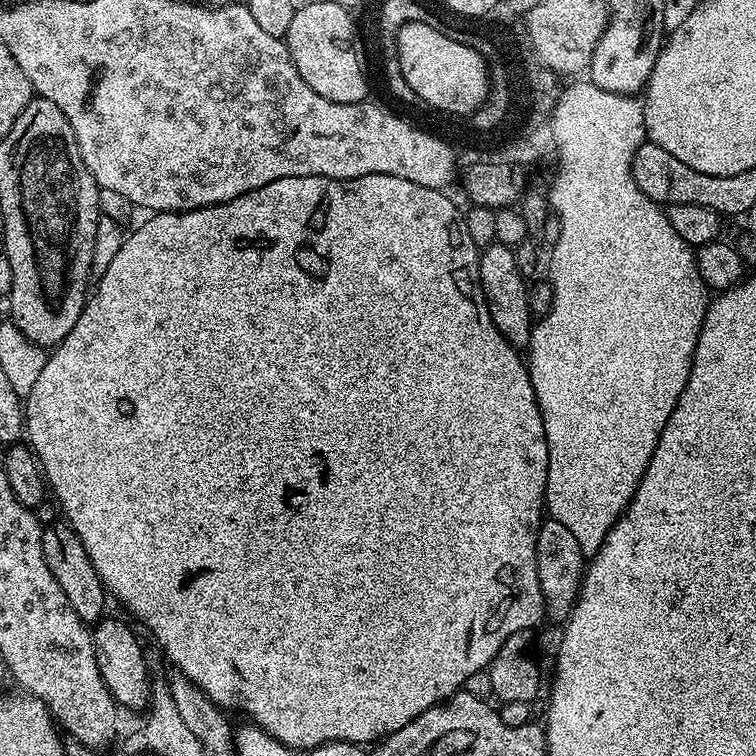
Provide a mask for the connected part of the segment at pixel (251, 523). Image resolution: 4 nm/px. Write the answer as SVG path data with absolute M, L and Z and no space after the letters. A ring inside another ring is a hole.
M366 174L366 175L365 175L365 176L363 176L363 177L362 177L362 178L350 178L350 179L349 179L349 180L335 180L335 179L334 179L334 178L326 178L326 177L325 177L325 176L291 176L291 177L290 177L290 178L278 178L278 179L277 179L277 180L275 180L275 181L274 181L274 182L270 182L270 183L269 183L269 184L267 184L267 185L266 185L266 186L262 186L262 187L261 187L261 188L259 188L259 189L258 189L258 190L250 190L250 191L249 191L249 192L247 192L247 193L246 193L246 194L242 194L242 195L241 195L241 196L239 196L239 197L238 197L238 198L234 198L234 199L233 199L233 200L231 200L231 201L230 201L230 202L222 202L222 203L221 203L221 204L212 204L212 205L211 205L211 206L209 206L209 208L195 208L195 209L194 209L194 210L190 210L190 211L189 211L189 212L157 212L157 213L155 213L155 214L152 214L152 215L149 215L149 216L148 216L148 217L147 217L147 218L148 218L148 219L149 219L149 220L148 220L148 221L146 221L146 222L145 222L145 224L144 224L144 225L142 225L142 226L141 226L141 228L140 228L140 229L138 229L138 230L137 230L137 232L132 232L132 231L129 231L129 232L128 232L128 233L127 233L127 235L125 235L125 237L124 237L124 244L123 244L123 245L122 245L122 247L121 247L121 248L120 248L120 249L119 249L119 250L118 250L118 254L117 254L117 255L116 255L116 257L114 257L114 262L110 262L110 266L106 266L106 274L102 274L102 275L101 275L101 276L100 276L100 277L99 277L99 278L98 278L98 279L97 279L97 280L96 280L96 281L95 281L95 284L94 284L94 287L93 287L93 288L92 288L92 289L91 289L91 292L90 292L90 295L89 295L89 297L88 297L88 299L87 299L87 300L85 300L85 301L84 301L84 309L83 309L83 310L82 310L82 314L81 314L81 315L80 315L80 317L79 317L79 318L78 318L78 322L77 322L77 323L76 323L76 325L75 325L75 326L74 326L74 330L70 330L70 334L66 334L66 338L65 338L65 339L64 339L64 341L62 341L62 342L61 342L61 344L57 344L57 345L56 345L56 347L55 347L55 348L53 348L53 349L51 349L51 352L50 352L50 355L49 355L49 357L48 357L48 361L47 361L47 362L46 362L46 366L42 366L42 374L41 374L41 376L40 376L40 377L39 377L39 378L38 378L38 382L34 382L34 390L30 390L30 394L29 394L29 395L28 395L28 396L27 396L27 398L26 398L26 403L25 403L25 404L24 404L24 419L25 419L25 421L26 421L26 440L27 440L27 443L28 443L28 444L29 444L29 445L30 445L30 447L31 447L31 449L32 449L32 451L33 451L33 452L35 452L35 454L36 454L36 456L37 456L37 458L38 458L38 459L40 459L40 466L41 466L41 468L43 468L43 469L44 469L44 479L45 479L45 481L46 481L46 484L47 484L47 487L48 487L48 488L49 488L49 489L50 489L50 492L51 492L51 495L52 495L52 492L53 492L53 494L54 494L54 495L56 495L56 500L57 500L57 502L58 502L58 503L60 503L60 508L61 508L61 510L62 510L62 511L64 511L64 516L63 516L63 519L64 519L64 520L65 520L65 521L66 521L66 523L67 523L67 524L69 524L69 526L70 526L70 527L71 527L71 528L73 528L73 530L74 530L74 531L76 531L76 533L77 533L77 534L78 534L78 538L82 538L82 546L83 546L83 547L84 547L84 549L85 549L85 550L86 550L86 554L90 554L90 562L94 562L94 570L98 570L98 578L99 578L99 579L100 579L100 580L101 580L101 581L102 581L102 583L103 583L103 584L104 584L104 587L105 587L105 589L107 589L107 591L108 591L108 592L109 592L109 593L110 593L110 596L111 596L111 599L112 599L112 596L113 596L113 598L114 598L114 599L116 599L116 600L117 600L117 602L118 602L118 603L120 603L120 604L125 604L125 606L126 606L126 607L128 607L128 608L129 608L129 610L130 610L130 611L132 611L132 612L133 612L133 614L134 614L134 615L136 615L136 616L137 616L137 618L138 618L138 619L140 619L140 620L141 620L141 622L142 622L142 623L144 623L144 624L145 624L145 626L146 626L146 627L148 627L148 632L149 632L149 634L150 634L150 635L152 635L152 636L153 636L153 638L154 638L154 639L156 639L156 640L157 640L157 642L158 642L158 643L160 643L160 648L161 648L161 650L162 650L162 651L164 651L164 652L165 652L165 654L166 654L166 655L168 655L168 660L169 660L169 662L170 662L170 663L172 663L172 664L173 664L173 666L174 666L174 667L176 667L176 668L173 668L173 669L175 669L175 671L176 671L176 672L177 672L177 673L179 673L179 675L181 675L181 676L184 676L184 677L185 677L185 678L186 678L186 679L187 679L187 680L189 680L189 681L190 681L190 682L194 682L194 686L198 686L198 687L199 687L199 688L201 688L201 689L202 689L202 691L204 691L204 693L206 693L206 694L207 694L207 695L208 695L208 696L209 696L209 697L210 697L210 699L211 699L211 700L213 700L213 701L214 701L214 702L215 702L215 704L216 704L216 705L218 705L218 706L219 706L219 708L223 708L223 709L225 709L225 710L227 710L227 711L228 711L228 712L229 712L229 713L232 713L232 714L235 714L235 712L245 712L245 714L246 714L246 715L248 715L248 716L249 716L249 718L247 718L247 719L248 719L248 720L249 720L249 721L251 721L251 723L252 723L252 724L253 724L253 725L256 725L256 726L257 726L257 727L259 727L259 728L261 728L261 729L262 729L262 730L263 730L263 731L264 731L264 732L265 732L265 733L266 733L266 734L268 734L268 735L270 735L270 736L272 736L272 737L274 737L274 738L275 738L275 739L276 739L276 740L277 740L277 741L278 741L278 742L280 742L280 743L282 743L282 744L285 744L285 745L286 745L286 746L287 746L287 747L290 747L290 748L292 748L292 749L297 749L297 750L304 750L304 748L305 748L305 750L311 750L311 749L313 749L313 748L317 748L317 747L318 747L318 746L322 746L322 745L323 745L323 744L328 744L328 743L330 743L330 742L331 742L331 740L337 740L337 741L338 741L338 742L346 742L346 743L348 743L348 744L359 744L359 745L361 745L361 746L368 746L368 745L371 745L371 744L372 744L372 743L373 743L373 742L379 742L379 741L381 741L381 740L383 740L383 739L384 739L384 737L385 737L385 736L389 736L389 735L390 735L390 734L394 734L394 733L395 733L395 732L397 732L397 731L398 731L398 730L402 730L402 726L406 726L406 722L410 722L410 721L411 721L411 720L413 720L413 719L414 719L414 718L418 718L418 714L422 714L422 713L423 713L423 712L425 712L425 711L426 711L426 710L430 710L430 709L431 709L431 708L435 708L435 707L437 707L437 705L439 705L439 704L440 704L440 703L441 703L441 702L443 702L443 701L445 701L445 700L447 700L447 699L448 699L448 697L450 697L450 696L452 696L452 695L453 695L453 694L455 694L455 693L456 693L456 692L459 692L459 691L461 691L461 689L463 689L463 686L464 686L464 683L465 683L465 682L466 682L466 678L470 678L470 674L478 674L478 673L479 673L479 672L482 672L482 671L485 671L485 669L487 669L487 667L488 667L488 665L489 665L489 664L491 664L491 663L492 663L492 660L493 660L493 658L494 658L494 657L496 657L496 655L497 655L497 654L498 654L498 650L499 650L499 649L500 649L500 647L501 647L501 646L502 646L502 642L506 642L506 638L510 638L510 634L514 634L514 633L515 633L515 632L522 632L522 631L525 631L525 630L532 630L532 629L535 629L535 627L534 627L534 626L535 626L535 624L536 624L536 623L538 623L538 622L539 622L539 620L540 620L540 619L541 619L541 620L542 620L542 621L543 621L543 620L544 620L544 619L545 619L545 616L546 616L546 613L545 613L545 610L544 610L544 599L543 599L543 598L542 598L542 590L541 590L541 589L540 589L540 583L539 583L539 582L538 582L538 570L537 570L537 569L536 569L536 535L537 535L537 534L538 534L538 530L539 530L539 529L540 529L540 525L541 525L541 523L542 523L542 521L543 521L543 520L544 520L544 519L545 519L545 516L546 516L546 505L545 505L545 503L544 503L544 491L545 491L545 490L546 490L546 474L547 474L547 473L548 473L548 443L547 443L547 442L546 442L546 430L545 430L545 429L544 429L544 423L543 423L543 422L542 422L542 414L541 414L541 413L540 413L540 407L539 407L539 406L538 406L538 402L537 402L537 401L536 401L536 395L535 395L535 394L534 394L534 386L533 386L533 385L532 385L532 383L531 383L531 382L530 382L530 374L529 374L529 373L528 373L528 365L527 365L527 363L526 363L526 360L525 360L525 357L524 357L524 356L523 356L523 355L521 355L521 353L520 353L520 352L519 352L519 351L518 351L518 350L517 350L517 349L516 349L516 348L515 348L515 346L514 346L514 345L513 345L513 344L512 344L512 343L510 343L510 341L509 341L509 340L507 340L507 339L506 339L506 337L505 337L505 336L503 336L503 334L501 334L501 333L500 333L500 331L499 331L499 330L498 330L498 326L494 326L494 322L493 322L493 321L492 321L492 319L491 319L491 318L490 318L490 310L489 310L489 309L488 309L488 299L487 299L487 298L485 298L485 296L484 296L484 288L483 288L483 287L482 287L482 286L481 286L481 285L480 285L480 252L479 252L479 251L478 251L478 249L477 249L477 246L476 246L476 243L475 243L475 242L474 242L474 241L473 241L473 240L472 240L472 239L471 239L471 238L470 238L470 230L466 230L466 222L465 222L465 221L464 221L464 217L463 217L463 215L462 215L462 212L461 212L461 209L459 209L459 210L458 210L458 209L456 209L456 204L455 204L455 202L454 202L454 201L452 201L452 200L451 200L451 198L450 198L450 197L448 197L448 196L447 196L447 195L448 195L448 194L449 194L449 193L448 193L448 192L447 192L447 191L444 191L444 190L441 190L441 189L439 189L439 188L427 188L427 187L426 187L426 186L418 186L418 182L406 182L406 178L394 178L394 177L393 177L393 176L391 176L391 175L390 175L390 174Z

